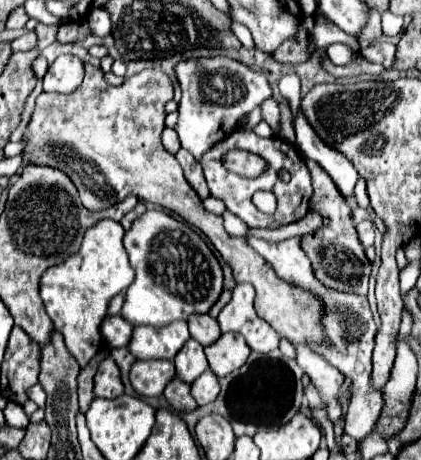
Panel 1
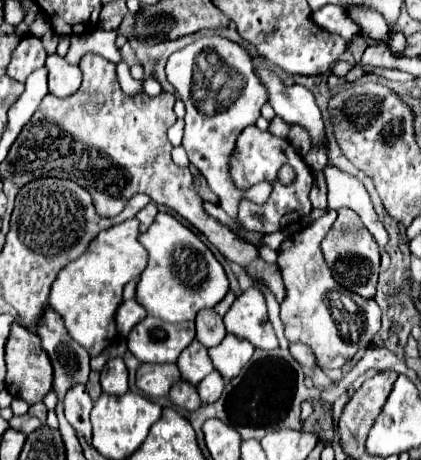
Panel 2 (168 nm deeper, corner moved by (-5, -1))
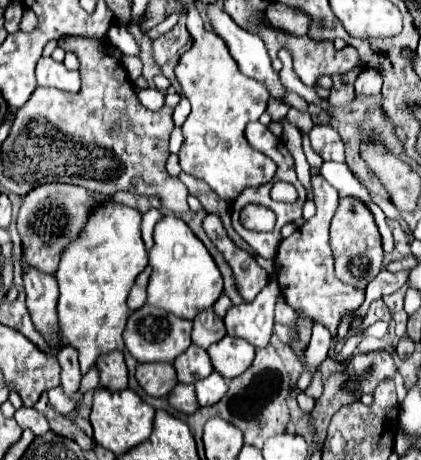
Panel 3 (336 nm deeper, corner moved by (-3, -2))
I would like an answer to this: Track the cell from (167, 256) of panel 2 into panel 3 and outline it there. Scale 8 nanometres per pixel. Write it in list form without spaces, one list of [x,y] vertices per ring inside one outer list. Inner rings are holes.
[[[174,213],[166,215],[156,225],[154,241],[156,245],[148,251],[152,265],[148,303],[154,303],[154,307],[162,307],[182,319],[194,319],[200,311],[210,309],[222,293],[222,275],[204,243]]]

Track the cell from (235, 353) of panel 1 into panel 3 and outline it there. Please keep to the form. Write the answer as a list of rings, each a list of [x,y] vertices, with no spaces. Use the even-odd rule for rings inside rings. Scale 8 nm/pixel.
[[[222,337],[218,343],[208,347],[208,355],[212,359],[214,371],[218,371],[226,381],[242,375],[252,359],[254,359],[254,347],[238,337]]]

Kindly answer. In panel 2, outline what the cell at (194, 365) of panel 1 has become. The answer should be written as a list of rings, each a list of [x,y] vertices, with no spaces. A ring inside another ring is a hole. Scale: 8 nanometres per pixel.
[[[194,340],[176,360],[176,366],[180,368],[182,378],[204,378],[208,372],[214,370],[212,360],[208,356],[208,350]]]

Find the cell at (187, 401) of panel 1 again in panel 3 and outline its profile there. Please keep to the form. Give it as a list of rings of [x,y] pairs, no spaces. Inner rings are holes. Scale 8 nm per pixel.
[[[178,383],[174,387],[174,391],[170,391],[168,401],[176,411],[180,411],[184,415],[192,415],[200,407],[198,401],[196,401],[194,385],[184,385],[184,383]]]

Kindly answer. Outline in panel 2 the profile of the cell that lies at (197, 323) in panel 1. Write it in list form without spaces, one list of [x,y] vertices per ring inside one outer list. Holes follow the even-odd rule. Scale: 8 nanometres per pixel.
[[[212,308],[200,310],[196,316],[196,340],[206,348],[216,346],[226,336],[226,328],[222,316],[218,316]]]

